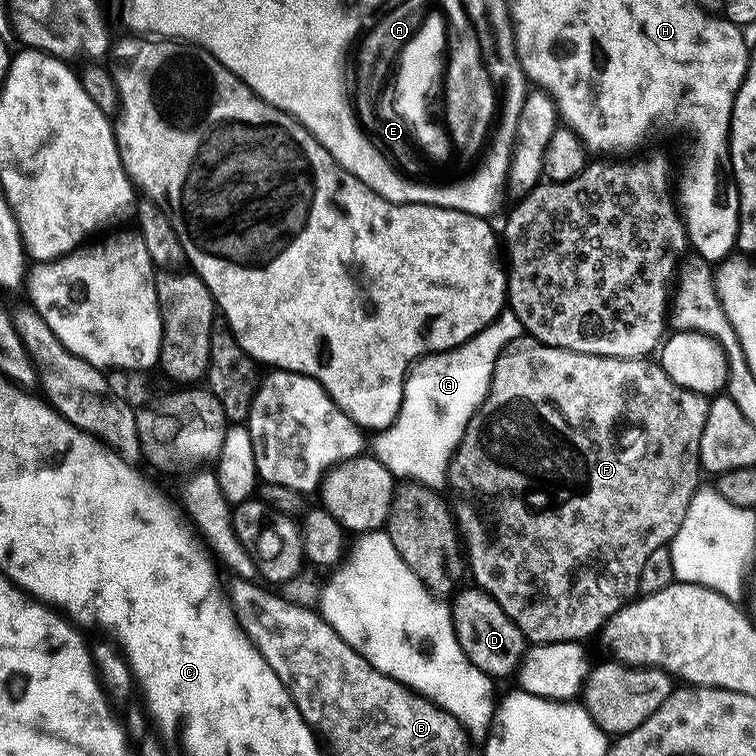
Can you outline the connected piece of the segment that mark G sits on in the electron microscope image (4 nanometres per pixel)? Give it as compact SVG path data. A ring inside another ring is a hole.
M501 310L478 334L471 336L465 344L452 348L449 352L434 352L412 365L404 382L404 395L400 397L400 413L392 427L381 431L376 440L374 455L377 460L392 471L393 477L403 478L408 482L425 484L428 488L443 489L448 477L448 461L460 444L462 434L478 406L486 398L492 381L494 362L500 352L522 334L518 318L510 310Z

